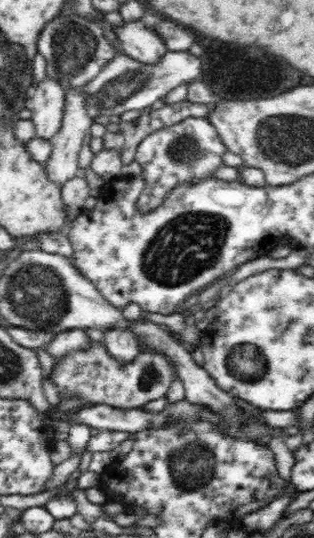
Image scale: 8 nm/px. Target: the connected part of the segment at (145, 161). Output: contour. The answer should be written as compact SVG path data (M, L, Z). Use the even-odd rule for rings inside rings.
M186 117L176 124L145 136L136 148L134 160L136 174L145 182L140 198L136 202L138 211L141 213L152 211L180 184L191 185L214 177L214 170L223 164L222 156L226 151L228 147L219 137L214 125L206 118Z

